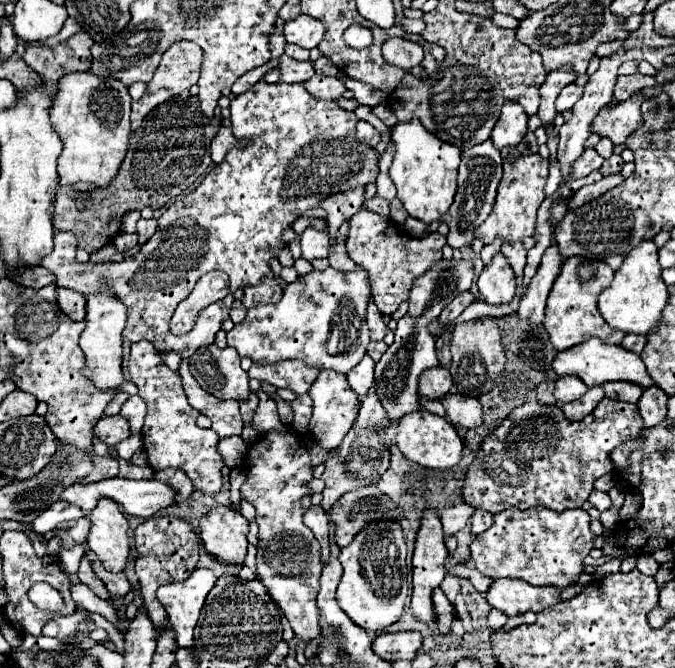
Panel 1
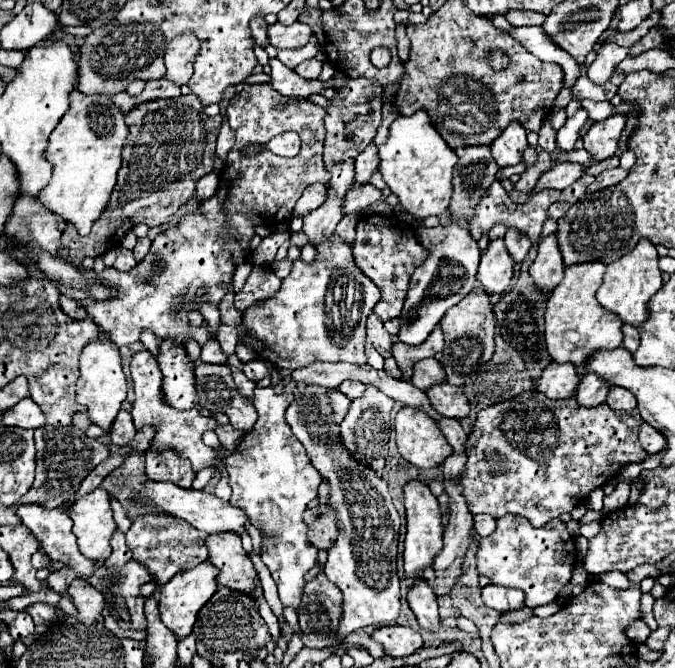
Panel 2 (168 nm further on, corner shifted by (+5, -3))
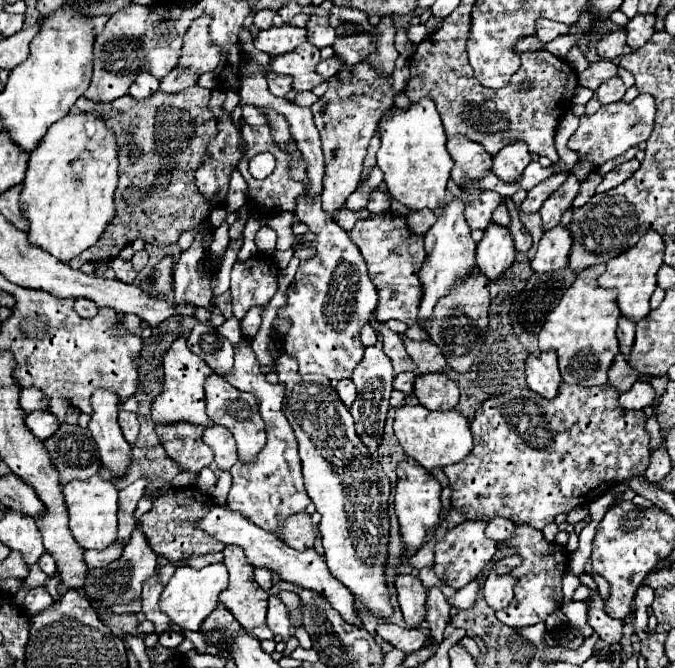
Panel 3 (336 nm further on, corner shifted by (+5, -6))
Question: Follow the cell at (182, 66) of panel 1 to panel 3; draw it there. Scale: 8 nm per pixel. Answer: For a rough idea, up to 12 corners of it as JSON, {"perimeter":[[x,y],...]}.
{"perimeter":[[210,15],[194,19],[178,65],[198,75],[214,71],[222,49],[212,43]]}

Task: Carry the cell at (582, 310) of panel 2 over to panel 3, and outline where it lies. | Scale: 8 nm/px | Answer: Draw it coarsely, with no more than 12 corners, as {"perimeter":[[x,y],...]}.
{"perimeter":[[584,269],[540,331],[562,379],[608,383],[620,351],[616,291]]}

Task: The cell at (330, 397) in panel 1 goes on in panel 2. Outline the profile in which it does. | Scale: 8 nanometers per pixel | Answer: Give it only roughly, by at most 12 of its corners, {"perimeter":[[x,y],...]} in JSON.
{"perimeter":[[328,390],[334,424],[348,414],[352,400],[338,390]]}

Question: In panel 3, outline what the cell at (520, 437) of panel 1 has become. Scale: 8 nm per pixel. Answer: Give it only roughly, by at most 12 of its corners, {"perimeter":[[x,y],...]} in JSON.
{"perimeter":[[618,389],[488,397],[444,467],[466,519],[544,529],[644,473]]}

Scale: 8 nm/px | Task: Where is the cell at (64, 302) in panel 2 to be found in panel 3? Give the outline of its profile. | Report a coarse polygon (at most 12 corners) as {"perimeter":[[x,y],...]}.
{"perimeter":[[80,297],[74,309],[80,317],[90,319],[98,313],[92,299]]}

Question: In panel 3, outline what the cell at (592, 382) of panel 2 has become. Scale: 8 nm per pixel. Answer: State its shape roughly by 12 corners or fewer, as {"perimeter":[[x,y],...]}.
{"perimeter":[[622,353],[610,369],[610,385],[620,393],[640,379]]}

